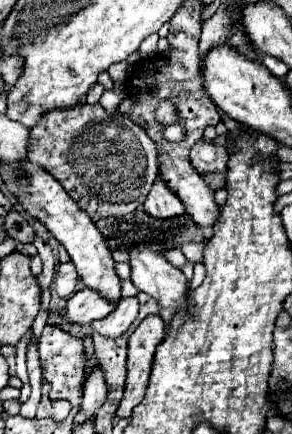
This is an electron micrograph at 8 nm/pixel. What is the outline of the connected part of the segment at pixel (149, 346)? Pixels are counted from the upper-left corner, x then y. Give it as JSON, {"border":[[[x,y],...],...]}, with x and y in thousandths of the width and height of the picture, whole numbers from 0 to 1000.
{"border":[[[524,724],[524,728],[503,728],[442,774],[435,880],[428,880],[428,912],[401,940],[408,963],[449,959],[449,945],[490,922],[510,885],[510,866],[517,866],[531,806],[558,788],[565,770],[572,770],[565,742],[538,724]]]}

